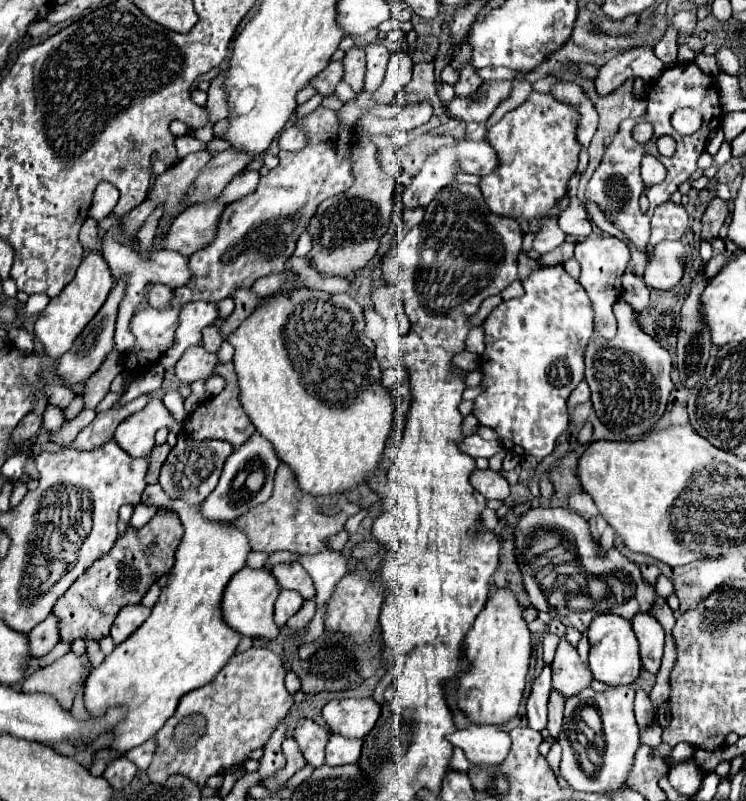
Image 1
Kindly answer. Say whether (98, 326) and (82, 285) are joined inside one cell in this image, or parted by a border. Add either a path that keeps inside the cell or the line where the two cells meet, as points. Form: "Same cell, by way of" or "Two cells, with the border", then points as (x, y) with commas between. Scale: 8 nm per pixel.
Two cells, with the border (58, 360), (58, 358), (61, 358), (71, 349), (75, 339), (89, 324), (89, 321), (97, 316), (116, 280)

